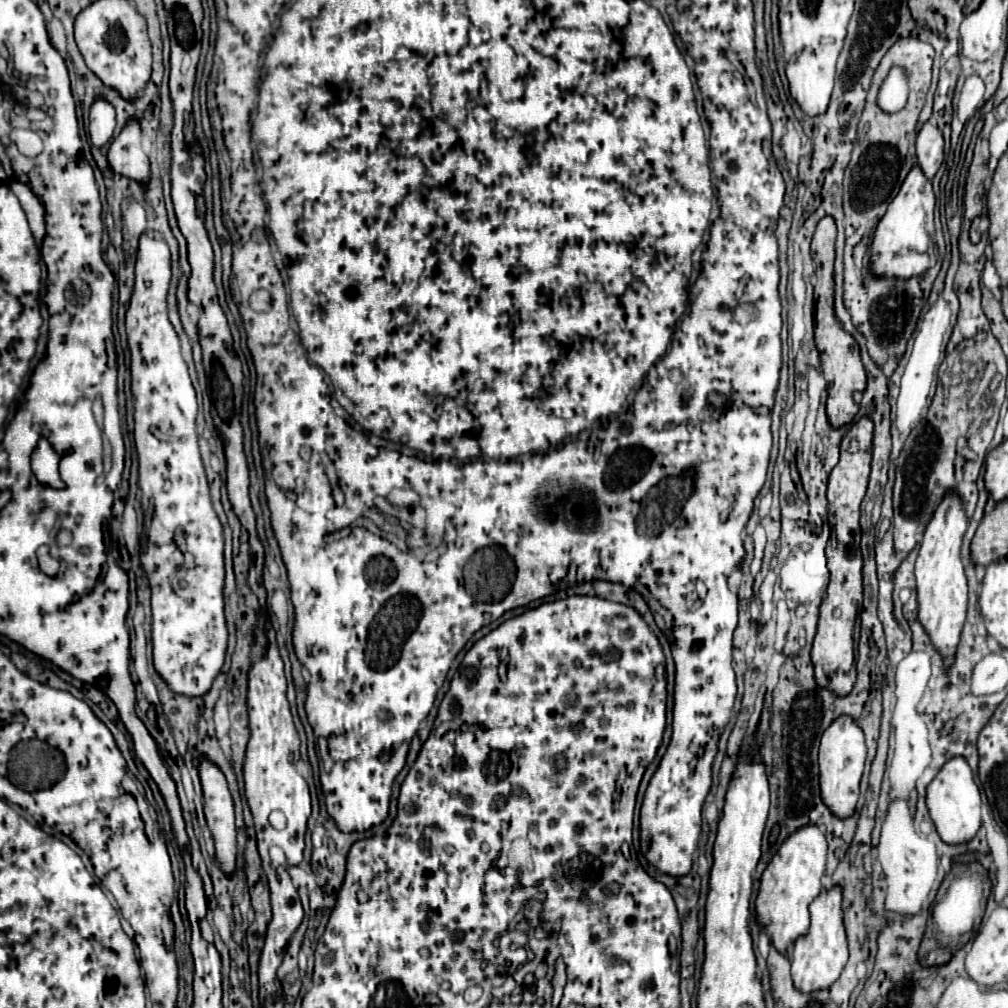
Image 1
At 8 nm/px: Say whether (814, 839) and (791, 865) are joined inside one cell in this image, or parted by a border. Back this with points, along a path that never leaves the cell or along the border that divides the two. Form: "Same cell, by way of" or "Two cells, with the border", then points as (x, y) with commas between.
Same cell, by way of (801, 850)

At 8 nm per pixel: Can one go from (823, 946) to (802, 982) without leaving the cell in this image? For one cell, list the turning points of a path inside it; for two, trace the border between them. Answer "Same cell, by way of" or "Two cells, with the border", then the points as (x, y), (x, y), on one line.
Same cell, by way of (816, 964)

